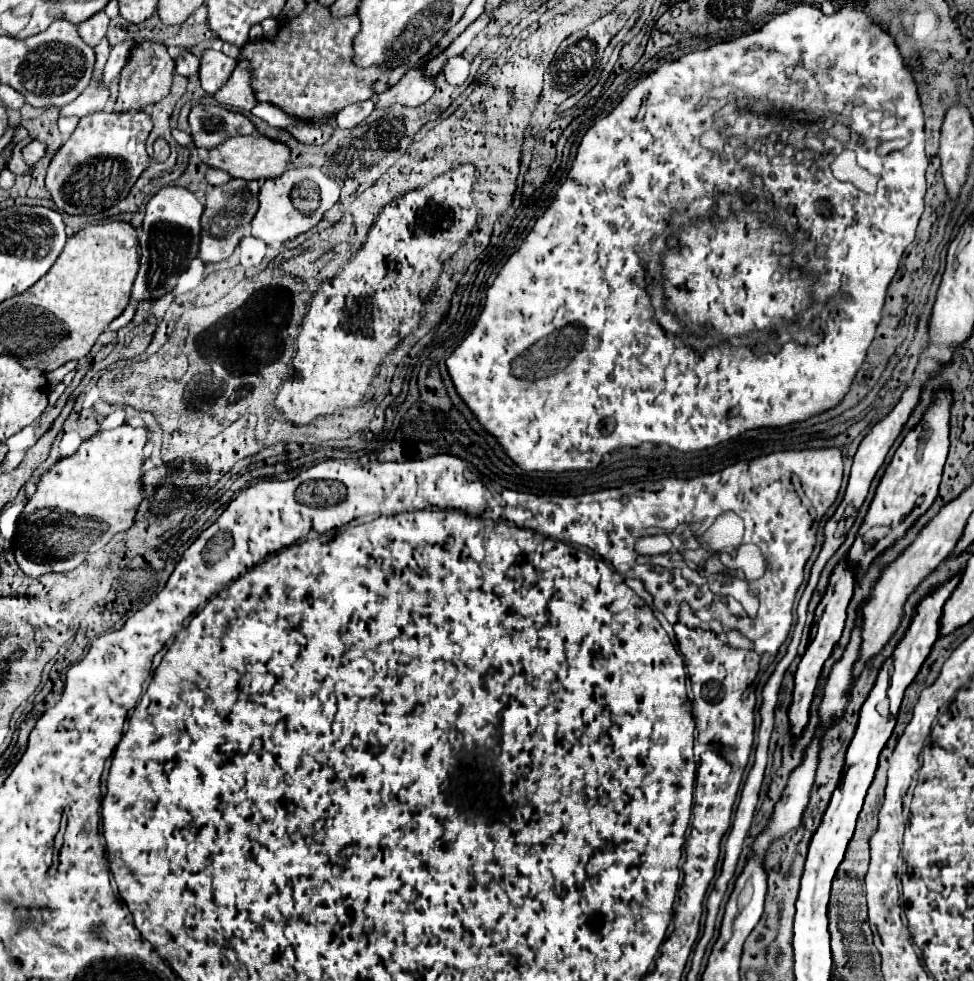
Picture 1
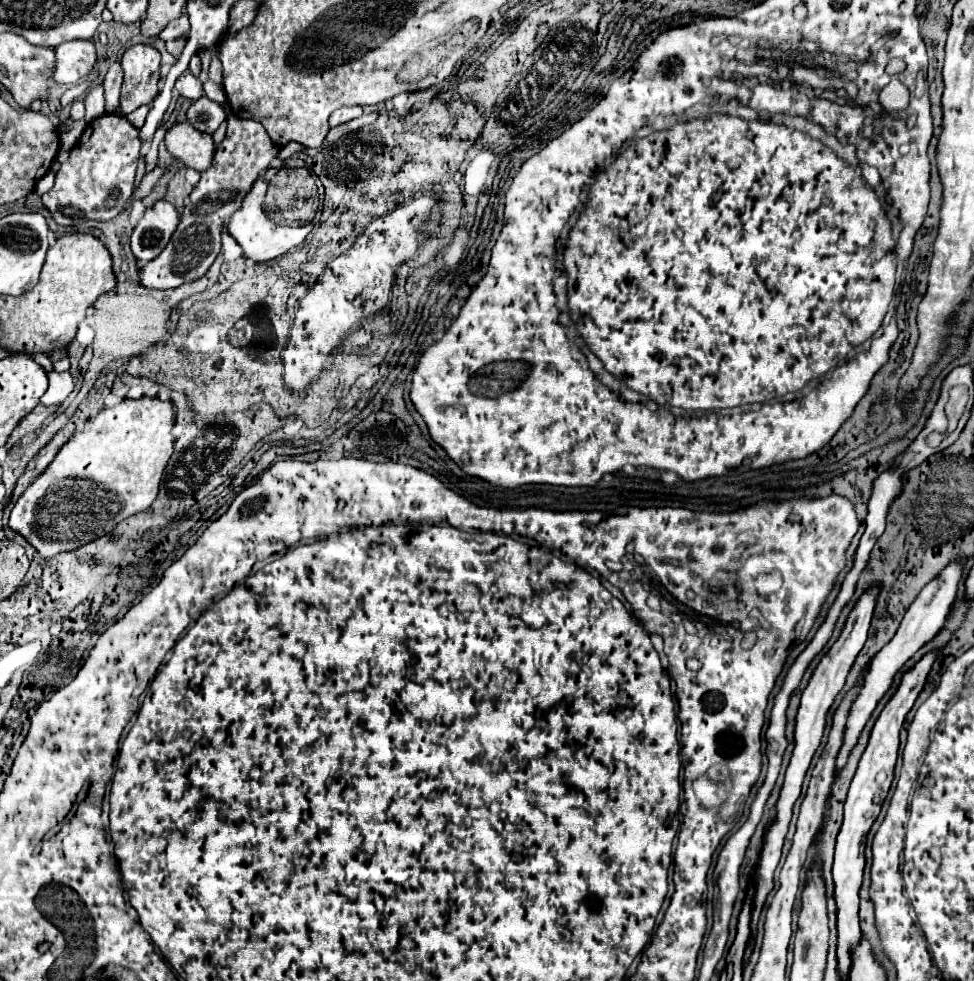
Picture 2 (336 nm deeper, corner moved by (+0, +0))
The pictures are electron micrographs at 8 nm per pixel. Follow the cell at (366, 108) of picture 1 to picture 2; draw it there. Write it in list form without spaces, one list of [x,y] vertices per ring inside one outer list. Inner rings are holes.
[[[342,106],[330,116],[330,126],[338,126],[338,124],[344,124],[344,122],[350,122],[350,120],[354,120],[358,116],[362,116],[362,108],[360,106]]]

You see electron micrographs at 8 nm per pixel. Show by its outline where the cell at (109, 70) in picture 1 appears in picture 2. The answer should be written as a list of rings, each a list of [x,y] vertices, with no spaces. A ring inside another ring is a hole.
[[[188,14],[180,16],[180,20],[172,20],[172,24],[168,24],[168,28],[164,28],[164,32],[158,34],[160,40],[168,42],[168,40],[176,40],[176,38],[182,38],[182,36],[188,36]]]

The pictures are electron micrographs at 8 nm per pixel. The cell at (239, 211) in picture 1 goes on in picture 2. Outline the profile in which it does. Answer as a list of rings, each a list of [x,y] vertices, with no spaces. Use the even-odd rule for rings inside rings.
[[[230,116],[226,138],[216,150],[216,164],[202,172],[200,182],[190,194],[190,202],[182,210],[178,230],[168,242],[168,248],[164,248],[164,252],[156,256],[152,264],[146,264],[140,270],[142,284],[146,288],[166,290],[202,278],[222,250],[222,230],[230,216],[242,208],[244,196],[258,180],[260,172],[266,172],[276,156],[278,146],[272,144],[272,138],[264,132],[260,122]]]

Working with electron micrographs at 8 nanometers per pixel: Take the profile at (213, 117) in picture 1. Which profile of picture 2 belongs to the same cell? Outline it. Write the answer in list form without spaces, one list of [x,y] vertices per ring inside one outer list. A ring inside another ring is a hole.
[[[202,96],[202,98],[196,100],[196,102],[192,102],[192,106],[188,108],[188,122],[190,122],[194,128],[202,130],[202,132],[210,132],[210,134],[216,132],[218,126],[220,126],[224,120],[226,120],[224,108],[222,108],[218,102],[206,98],[206,96]]]

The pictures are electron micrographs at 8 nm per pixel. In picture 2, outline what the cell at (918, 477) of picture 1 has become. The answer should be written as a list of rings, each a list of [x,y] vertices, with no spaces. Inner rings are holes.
[[[870,584],[862,596],[856,600],[852,612],[848,614],[846,618],[846,624],[838,636],[838,640],[832,644],[832,648],[820,658],[812,678],[808,680],[808,686],[804,688],[802,692],[802,700],[800,700],[800,708],[798,708],[798,716],[796,716],[796,748],[792,752],[792,758],[790,758],[790,764],[788,764],[788,770],[786,770],[786,778],[784,778],[784,786],[782,786],[782,792],[780,792],[780,800],[778,800],[778,806],[776,806],[776,818],[772,822],[772,826],[768,828],[766,832],[766,838],[764,838],[764,844],[762,844],[762,850],[760,850],[760,868],[758,868],[758,892],[756,892],[756,904],[754,904],[754,912],[752,912],[752,938],[748,942],[748,952],[746,952],[746,958],[750,958],[750,952],[752,952],[752,942],[754,942],[754,932],[756,932],[756,922],[758,922],[758,914],[760,914],[760,908],[766,900],[766,896],[770,894],[772,890],[772,874],[778,866],[778,860],[780,860],[780,852],[782,852],[782,844],[784,844],[784,836],[788,832],[788,824],[790,824],[790,818],[792,818],[792,806],[796,802],[796,798],[800,796],[800,788],[802,788],[802,780],[804,780],[804,774],[810,766],[810,760],[812,760],[812,754],[816,752],[818,744],[820,744],[820,738],[822,738],[822,732],[824,732],[824,726],[826,726],[826,712],[828,708],[832,706],[836,694],[842,690],[844,682],[846,682],[846,674],[850,670],[850,666],[854,664],[854,658],[858,656],[858,652],[862,650],[864,642],[866,642],[866,636],[868,636],[868,626],[870,626],[870,620],[872,620],[872,614],[874,614],[874,606],[876,606],[876,598],[880,594],[880,584]]]

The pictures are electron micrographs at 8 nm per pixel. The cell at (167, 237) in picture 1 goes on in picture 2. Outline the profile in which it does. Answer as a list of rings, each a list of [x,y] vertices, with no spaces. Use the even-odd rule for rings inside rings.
[[[158,200],[144,212],[130,238],[138,264],[148,264],[166,248],[178,228],[178,222],[180,214],[168,200]]]

